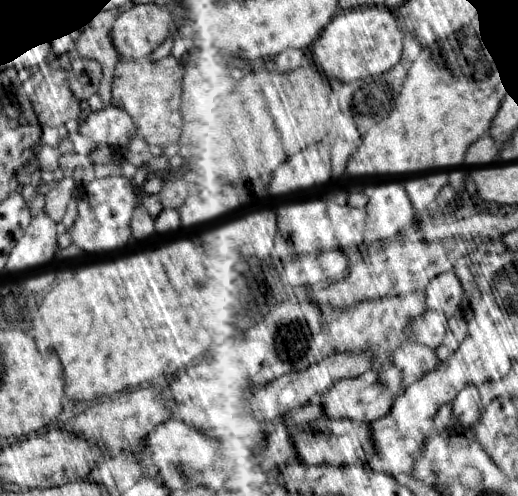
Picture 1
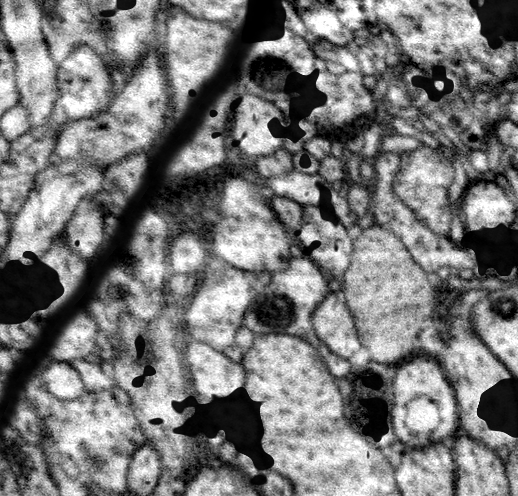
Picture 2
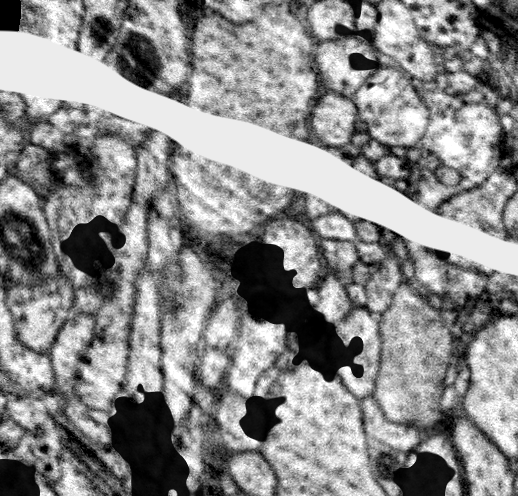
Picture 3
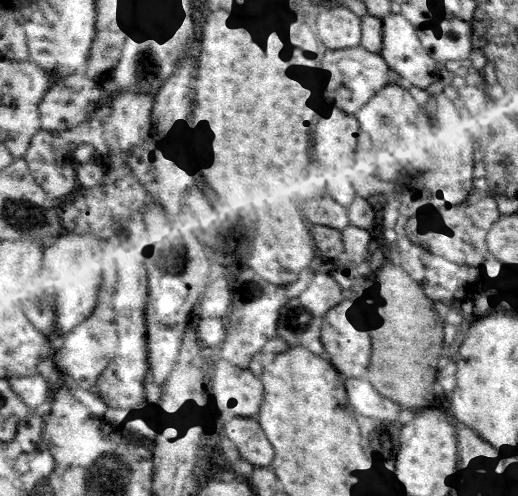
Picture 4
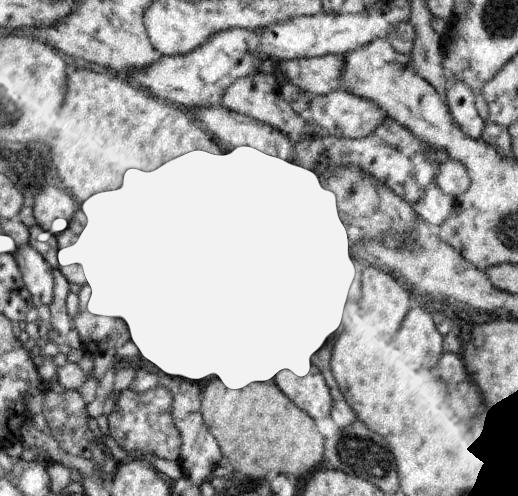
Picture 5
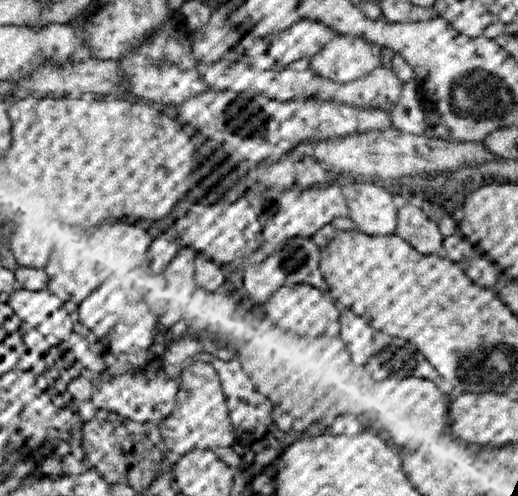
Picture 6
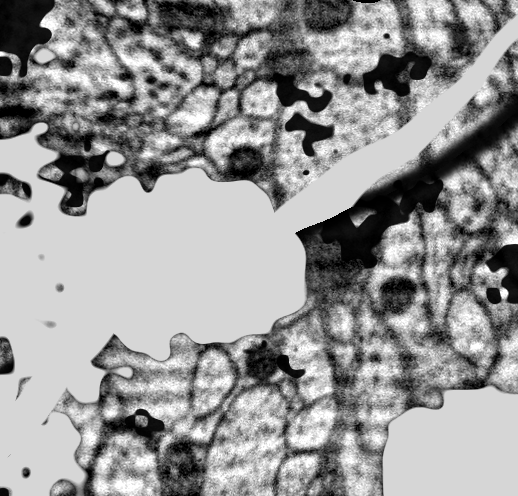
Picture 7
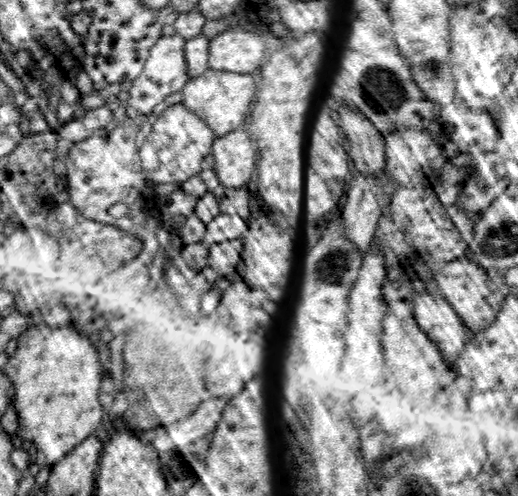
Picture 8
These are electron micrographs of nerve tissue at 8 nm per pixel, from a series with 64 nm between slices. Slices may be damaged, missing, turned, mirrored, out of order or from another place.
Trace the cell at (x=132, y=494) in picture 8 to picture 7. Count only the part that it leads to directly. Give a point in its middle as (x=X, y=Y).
(x=125, y=483)

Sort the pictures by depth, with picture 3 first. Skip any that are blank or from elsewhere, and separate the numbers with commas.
3, 8, 4, 6, 1, 7, 5, 2

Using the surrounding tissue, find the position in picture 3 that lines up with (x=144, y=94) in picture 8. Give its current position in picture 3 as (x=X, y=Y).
(x=416, y=60)

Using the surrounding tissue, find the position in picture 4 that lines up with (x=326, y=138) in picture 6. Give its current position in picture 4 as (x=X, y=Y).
(x=173, y=337)

